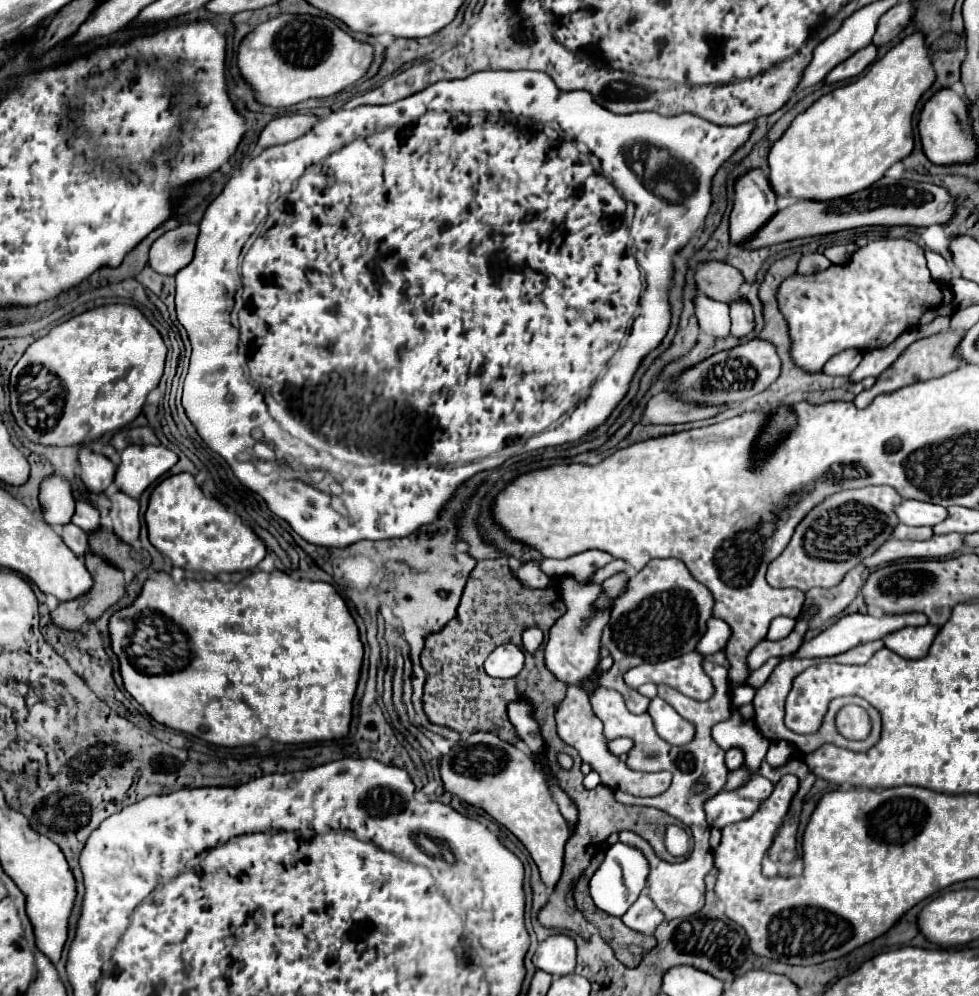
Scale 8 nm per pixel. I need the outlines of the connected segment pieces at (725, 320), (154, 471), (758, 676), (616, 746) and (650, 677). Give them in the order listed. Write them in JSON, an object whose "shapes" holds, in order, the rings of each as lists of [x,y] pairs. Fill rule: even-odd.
{"shapes":[[[[697,295],[695,299],[695,313],[699,319],[699,327],[703,333],[711,335],[711,337],[727,337],[729,335],[729,307],[719,303],[719,301],[711,301],[709,297]]],[[[129,445],[121,453],[115,485],[129,497],[141,493],[177,463],[177,455],[163,445]]],[[[773,657],[773,659],[769,659],[765,665],[761,665],[759,669],[755,669],[755,671],[751,673],[751,677],[747,679],[747,683],[753,685],[753,687],[761,687],[763,681],[767,681],[767,677],[771,675],[771,671],[775,669],[775,665],[779,665],[779,661],[783,661],[783,659],[785,659],[785,657]]],[[[627,738],[613,739],[608,742],[607,747],[613,755],[620,756],[631,749],[631,741]]],[[[691,651],[681,657],[661,661],[661,663],[637,665],[629,669],[623,675],[623,679],[627,687],[631,689],[637,689],[643,683],[655,683],[655,685],[663,683],[691,699],[707,701],[713,695],[713,683],[705,675],[701,661],[703,661],[703,655]]]]}

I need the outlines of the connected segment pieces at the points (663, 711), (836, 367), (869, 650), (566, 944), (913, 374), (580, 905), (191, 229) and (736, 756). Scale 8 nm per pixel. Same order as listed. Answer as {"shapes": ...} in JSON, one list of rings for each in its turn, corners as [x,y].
{"shapes":[[[[661,697],[651,699],[647,713],[651,715],[657,733],[671,745],[683,745],[691,741],[693,725],[685,721],[679,713],[675,713],[675,709],[669,703],[665,703]]],[[[845,349],[827,361],[823,371],[827,375],[849,375],[859,365],[859,361],[861,361],[859,349]]],[[[871,641],[871,643],[863,643],[863,645],[857,645],[853,649],[849,649],[847,653],[843,655],[835,655],[831,657],[831,663],[849,663],[849,665],[861,665],[861,663],[867,663],[875,651],[883,649],[885,643],[883,641]]],[[[551,935],[533,957],[535,969],[541,969],[553,977],[563,977],[575,969],[575,941],[569,935]]],[[[941,331],[941,333],[935,333],[931,337],[925,337],[925,339],[919,339],[915,343],[911,343],[879,377],[866,377],[859,383],[849,383],[849,391],[855,395],[855,405],[857,407],[867,407],[875,395],[879,393],[889,393],[889,391],[895,391],[899,387],[905,387],[905,385],[911,385],[911,383],[917,383],[917,381],[927,381],[931,377],[939,377],[943,373],[949,373],[957,367],[963,365],[963,361],[959,361],[957,355],[953,355],[953,351],[959,347],[963,339],[963,333],[961,331]]],[[[595,859],[587,867],[587,871],[583,873],[583,877],[579,877],[579,881],[575,885],[577,909],[585,915],[585,919],[589,923],[593,923],[601,931],[601,937],[615,951],[615,957],[625,967],[637,967],[641,963],[643,955],[649,953],[655,947],[655,937],[643,935],[643,933],[637,933],[637,931],[629,929],[621,919],[611,917],[611,915],[599,911],[593,905],[591,895],[589,895],[589,881],[591,881],[591,875],[597,871],[597,865],[599,865],[599,861]]],[[[181,225],[165,235],[161,235],[149,253],[149,267],[163,275],[177,275],[193,259],[197,225]]],[[[731,747],[731,749],[727,751],[727,755],[725,755],[725,761],[727,761],[727,767],[729,767],[731,771],[735,771],[735,769],[739,769],[739,767],[743,765],[745,755],[743,755],[743,751],[741,751],[739,747]]]]}

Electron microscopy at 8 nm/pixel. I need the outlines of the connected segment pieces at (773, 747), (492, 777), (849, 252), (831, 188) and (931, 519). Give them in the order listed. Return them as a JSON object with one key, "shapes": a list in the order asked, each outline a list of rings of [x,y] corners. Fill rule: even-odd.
{"shapes":[[[[771,741],[765,761],[773,767],[783,767],[793,753],[795,753],[795,747],[791,747],[789,741]]],[[[473,733],[443,755],[441,779],[445,791],[461,797],[469,805],[485,809],[525,845],[541,871],[547,893],[553,893],[563,871],[563,847],[571,831],[547,789],[545,775],[537,773],[533,757],[493,733]]],[[[847,243],[847,245],[835,245],[831,247],[831,263],[835,265],[845,265],[851,261],[853,253],[857,251],[859,247],[855,243]]],[[[911,33],[889,49],[881,59],[873,61],[865,75],[849,81],[845,87],[837,87],[829,95],[823,95],[807,111],[795,117],[791,127],[779,141],[773,143],[769,153],[769,181],[777,195],[805,197],[805,199],[835,199],[851,195],[859,189],[867,189],[883,177],[883,173],[897,161],[903,161],[913,151],[913,111],[923,93],[933,87],[937,73],[933,69],[933,57],[927,53],[927,41],[923,33]]],[[[903,501],[899,505],[899,509],[895,509],[899,513],[899,521],[905,525],[919,525],[919,523],[941,523],[947,517],[947,509],[935,503],[925,503],[925,501]]]]}

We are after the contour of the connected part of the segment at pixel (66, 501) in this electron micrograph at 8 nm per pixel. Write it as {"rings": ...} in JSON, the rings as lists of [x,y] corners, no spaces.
{"rings":[[[51,475],[43,481],[39,503],[43,507],[45,521],[57,531],[71,523],[71,517],[75,515],[75,499],[71,495],[71,485],[57,475]]]}

